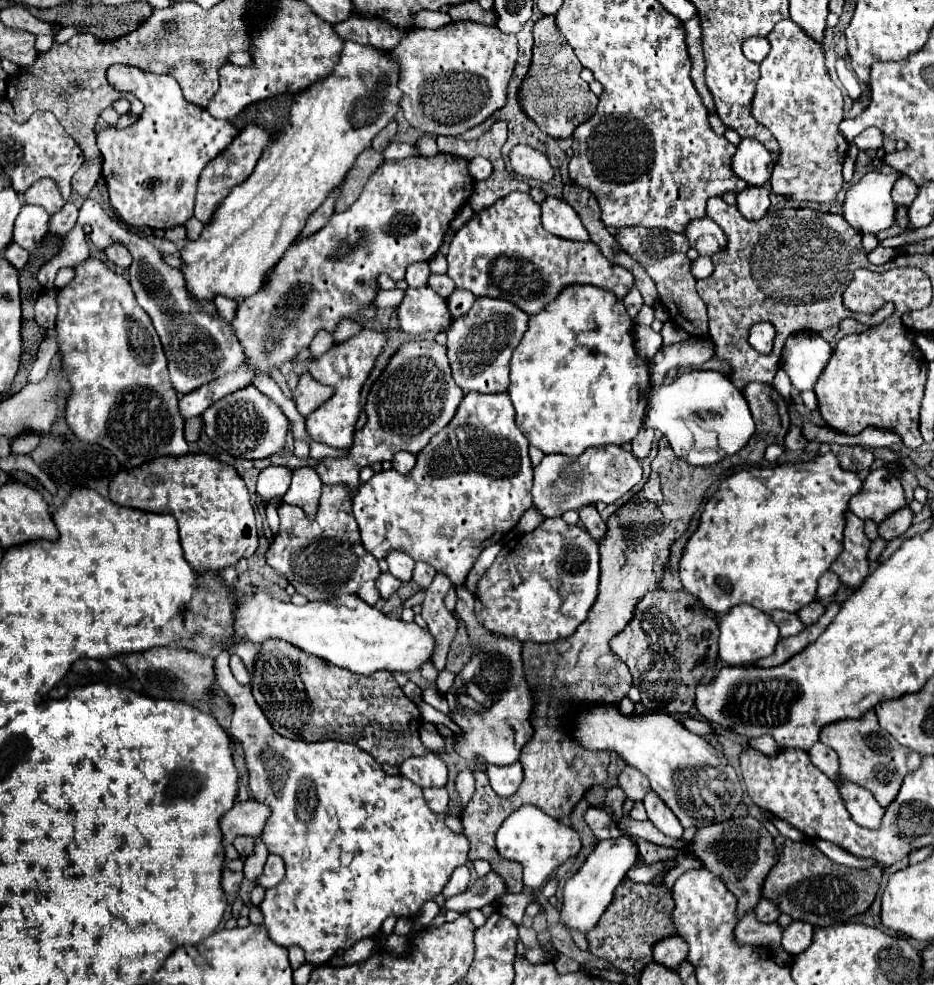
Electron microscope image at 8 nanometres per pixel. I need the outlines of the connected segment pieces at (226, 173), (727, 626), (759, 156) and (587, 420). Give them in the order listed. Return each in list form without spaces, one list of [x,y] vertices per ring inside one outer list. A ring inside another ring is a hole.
[[[247,125],[237,137],[235,141],[221,153],[217,155],[205,169],[203,169],[203,175],[199,179],[199,189],[197,189],[197,203],[195,203],[195,217],[201,221],[201,223],[211,223],[213,219],[213,213],[217,211],[217,207],[223,203],[223,199],[231,193],[233,187],[241,185],[255,169],[259,157],[263,155],[267,143],[269,143],[269,133],[263,131],[261,127],[257,125]]]
[[[735,605],[719,623],[719,659],[725,665],[747,665],[773,653],[779,641],[779,629],[769,613],[763,613],[751,605]]]
[[[741,139],[731,161],[733,173],[749,185],[765,185],[769,181],[773,161],[769,151],[757,139]]]
[[[575,285],[575,287],[565,287],[541,313],[531,315],[529,317],[529,327],[521,339],[521,343],[517,345],[517,349],[513,351],[513,359],[511,359],[511,385],[507,389],[513,407],[515,407],[515,423],[521,429],[521,433],[527,437],[527,441],[541,449],[543,453],[551,455],[551,453],[561,453],[561,455],[569,455],[569,457],[577,457],[581,455],[585,449],[589,447],[597,447],[597,445],[625,445],[631,443],[637,435],[637,431],[643,425],[643,417],[647,411],[647,395],[651,389],[649,383],[649,367],[647,361],[641,359],[635,351],[635,343],[633,343],[633,329],[635,329],[635,321],[631,319],[631,315],[627,315],[627,309],[623,307],[623,301],[615,295],[611,295],[609,291],[603,291],[601,287],[591,287],[591,285]]]

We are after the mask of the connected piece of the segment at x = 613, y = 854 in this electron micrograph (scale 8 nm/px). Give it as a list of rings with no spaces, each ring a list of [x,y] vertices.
[[[619,837],[619,839],[599,841],[595,845],[595,849],[589,853],[583,867],[567,881],[567,885],[563,889],[561,925],[571,931],[579,931],[583,935],[587,935],[587,931],[595,929],[595,923],[599,923],[599,919],[603,917],[603,913],[611,905],[617,885],[623,881],[627,871],[635,865],[637,855],[639,855],[637,847],[631,839]]]

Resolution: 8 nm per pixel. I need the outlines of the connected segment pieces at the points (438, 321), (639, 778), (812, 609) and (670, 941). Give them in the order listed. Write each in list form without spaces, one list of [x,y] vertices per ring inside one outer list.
[[[429,285],[407,289],[397,307],[399,329],[407,335],[423,335],[425,331],[447,331],[453,317],[441,295],[431,291]]]
[[[623,767],[621,775],[619,775],[619,787],[625,791],[627,799],[631,799],[631,801],[643,801],[643,797],[651,789],[647,777],[633,767]]]
[[[813,601],[813,603],[809,603],[807,607],[803,607],[797,615],[799,615],[799,619],[801,619],[801,623],[803,623],[805,627],[811,627],[813,623],[817,623],[817,619],[819,619],[823,613],[825,613],[823,605],[819,605],[817,601]]]
[[[679,935],[667,937],[657,943],[653,949],[653,959],[661,965],[667,965],[671,969],[677,969],[683,959],[687,959],[687,941],[681,939]]]

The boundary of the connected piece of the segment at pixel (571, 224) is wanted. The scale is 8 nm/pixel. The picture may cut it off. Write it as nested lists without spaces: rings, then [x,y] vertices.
[[[547,197],[545,203],[541,203],[541,221],[543,227],[561,237],[561,239],[571,239],[571,241],[589,241],[589,233],[581,225],[581,219],[577,211],[563,199]]]

